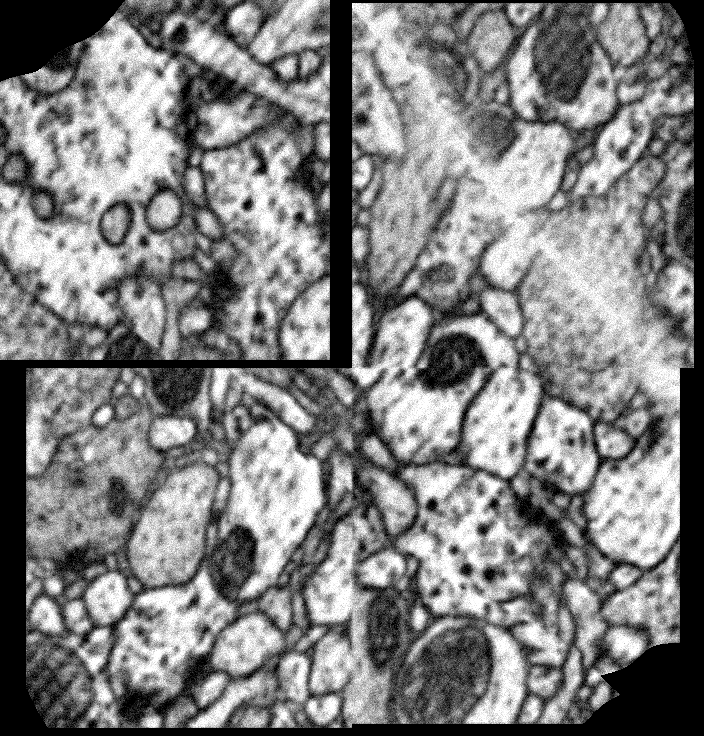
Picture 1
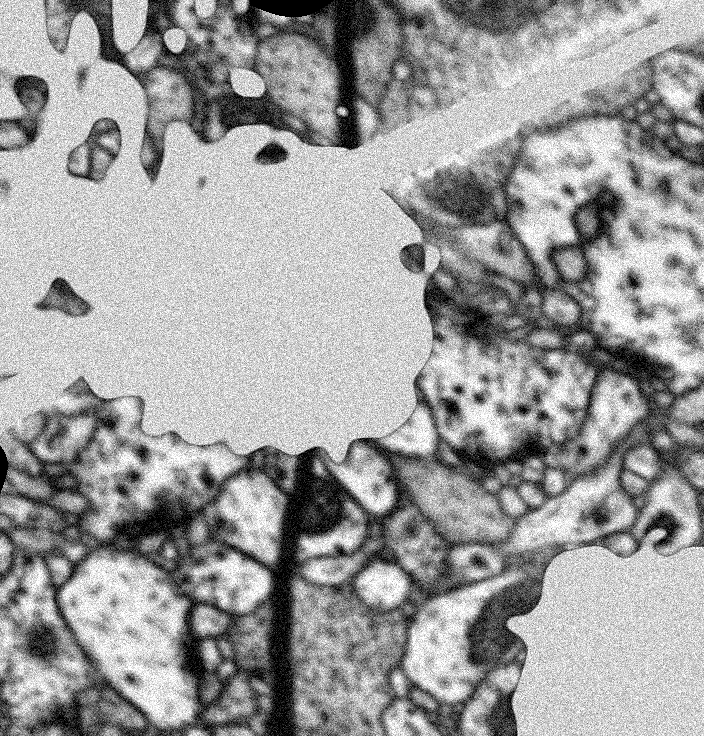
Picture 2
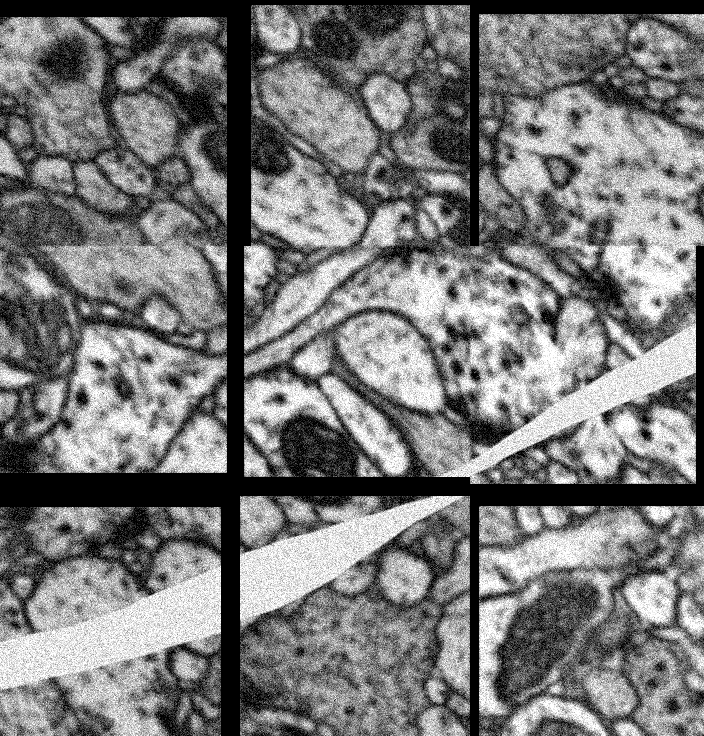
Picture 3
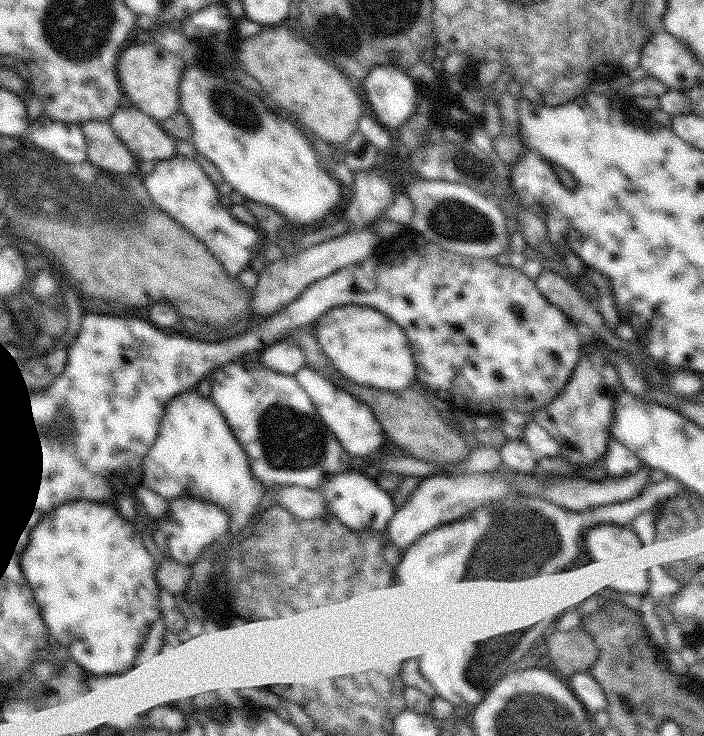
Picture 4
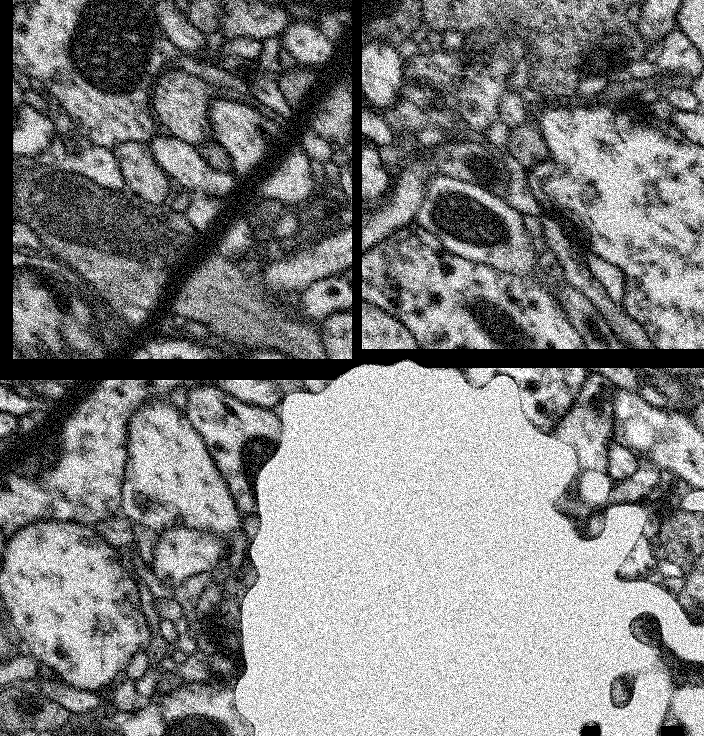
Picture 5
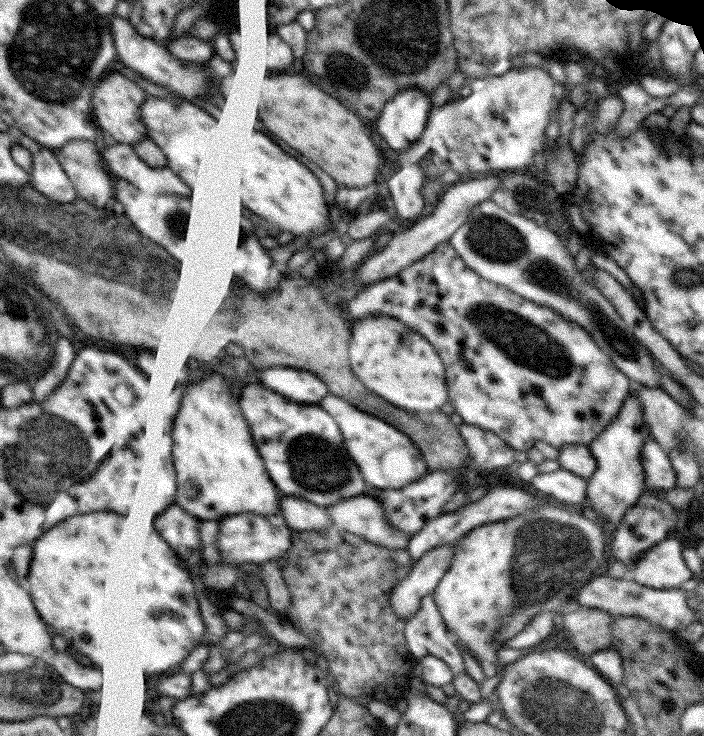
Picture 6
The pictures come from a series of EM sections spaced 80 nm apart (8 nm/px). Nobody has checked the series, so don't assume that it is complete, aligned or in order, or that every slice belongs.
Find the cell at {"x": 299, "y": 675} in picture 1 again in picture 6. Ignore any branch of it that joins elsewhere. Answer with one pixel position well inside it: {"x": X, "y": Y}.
{"x": 124, "y": 164}

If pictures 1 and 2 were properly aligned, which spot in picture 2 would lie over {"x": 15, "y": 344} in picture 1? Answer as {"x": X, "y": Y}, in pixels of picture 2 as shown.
{"x": 489, "y": 72}

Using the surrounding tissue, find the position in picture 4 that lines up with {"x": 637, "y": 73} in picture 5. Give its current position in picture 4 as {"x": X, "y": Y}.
{"x": 629, "y": 79}

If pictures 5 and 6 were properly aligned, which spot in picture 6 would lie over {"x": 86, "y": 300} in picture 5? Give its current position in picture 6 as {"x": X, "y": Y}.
{"x": 41, "y": 309}

